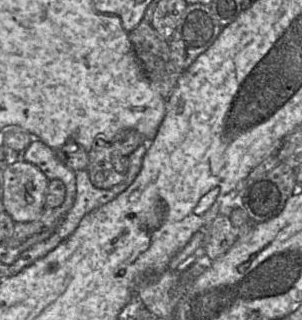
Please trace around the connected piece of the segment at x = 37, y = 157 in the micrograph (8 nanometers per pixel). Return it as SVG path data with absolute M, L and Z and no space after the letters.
M39 139L32 140L30 145L22 152L21 159L37 166L48 180L59 179L64 183L66 196L64 202L59 207L61 223L75 200L75 172L58 158L56 150L50 148Z

